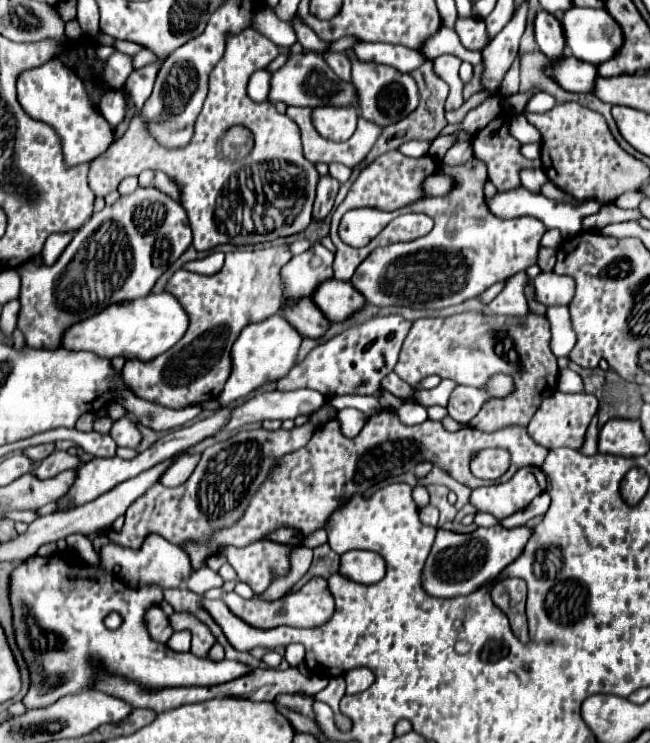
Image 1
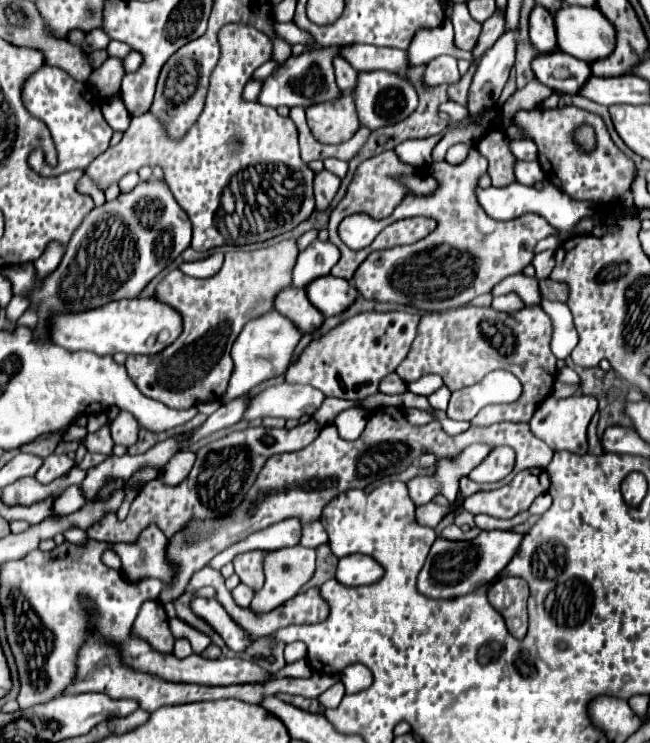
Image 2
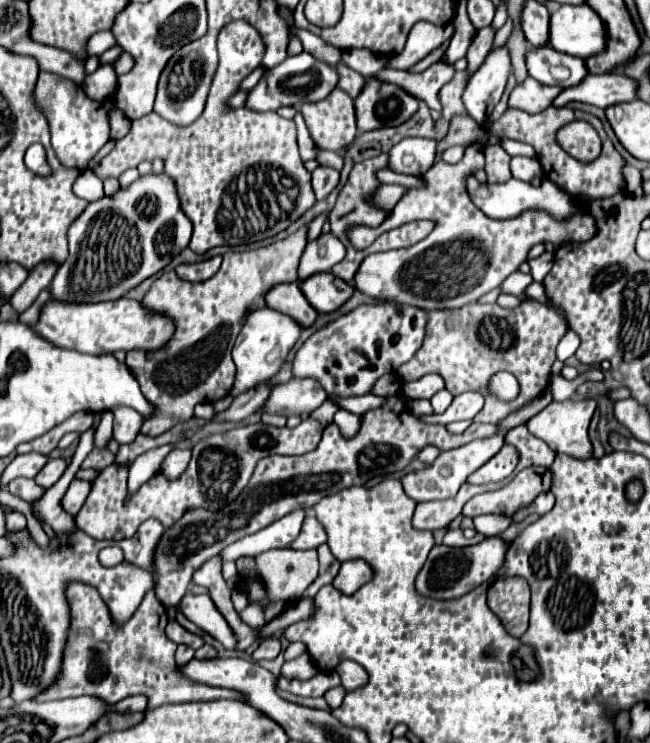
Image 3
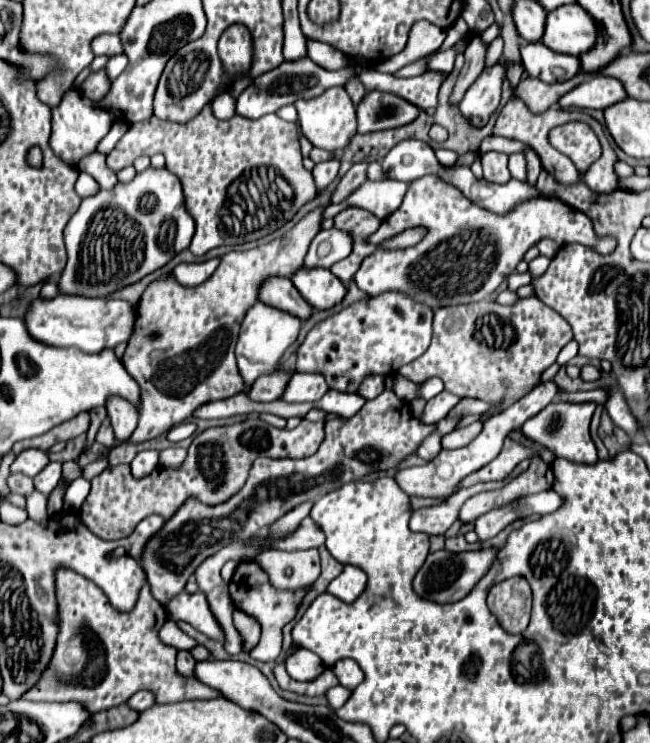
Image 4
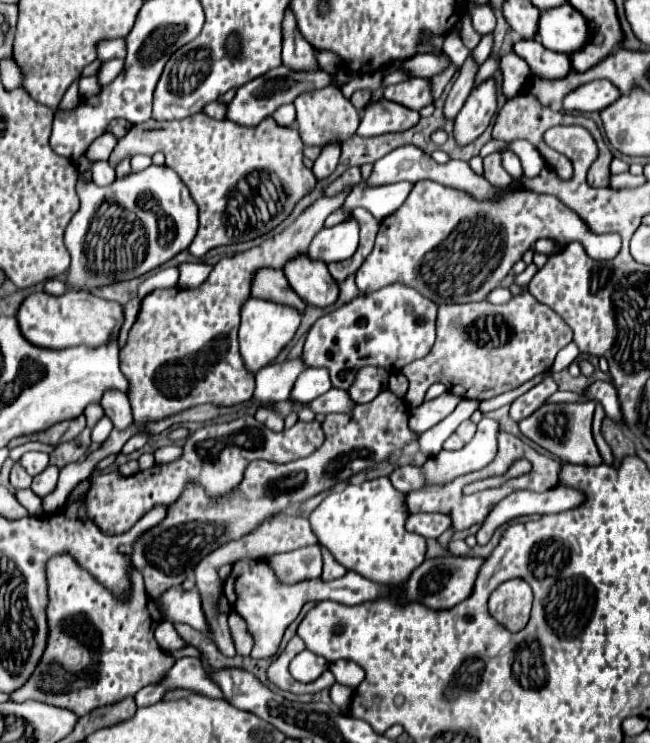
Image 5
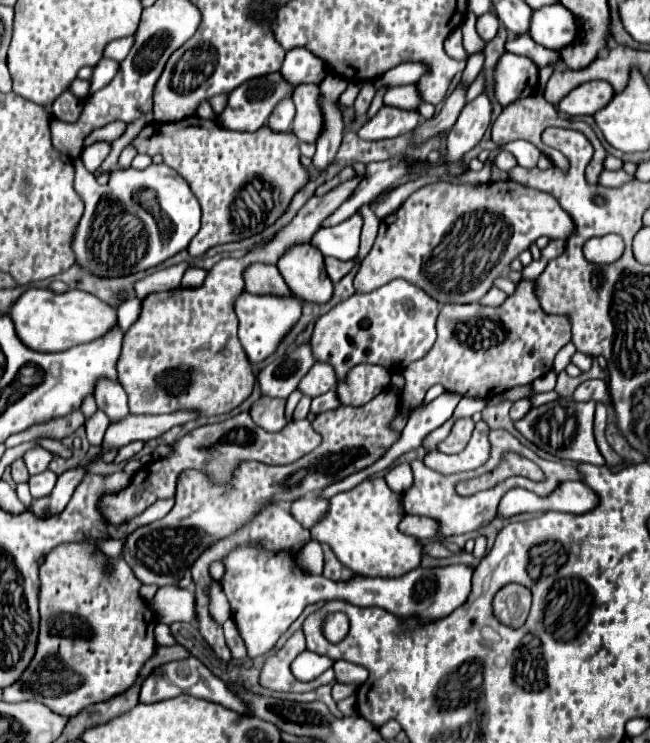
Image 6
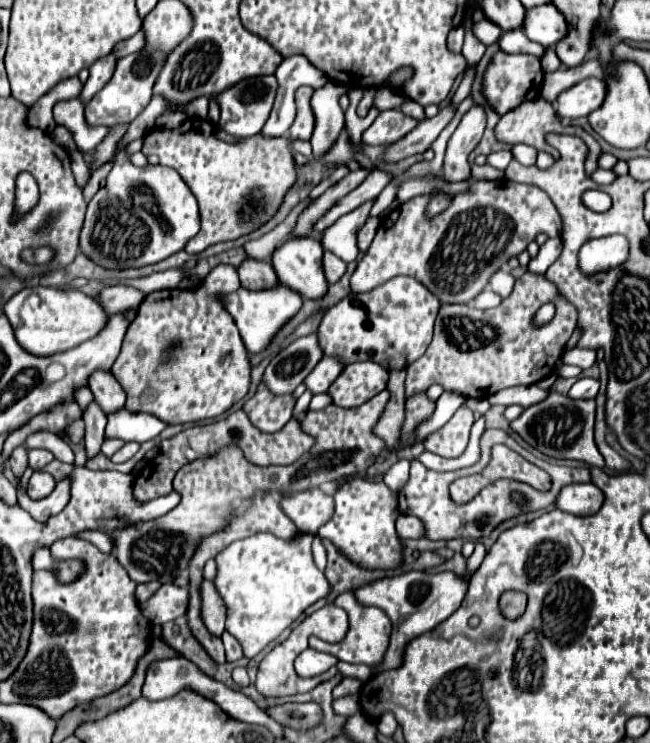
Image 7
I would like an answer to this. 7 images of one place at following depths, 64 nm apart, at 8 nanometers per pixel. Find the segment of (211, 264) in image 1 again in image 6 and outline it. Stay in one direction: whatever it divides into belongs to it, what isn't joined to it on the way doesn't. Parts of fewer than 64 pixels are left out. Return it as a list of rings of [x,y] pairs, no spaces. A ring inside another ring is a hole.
[[[192,266],[186,270],[186,274],[182,278],[182,286],[184,288],[198,288],[204,282],[204,278],[206,278],[206,270]]]

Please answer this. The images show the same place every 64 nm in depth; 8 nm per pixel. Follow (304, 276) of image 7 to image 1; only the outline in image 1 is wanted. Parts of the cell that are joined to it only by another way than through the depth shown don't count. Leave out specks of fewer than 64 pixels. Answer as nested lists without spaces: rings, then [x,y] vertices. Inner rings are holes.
[[[330,278],[312,294],[312,302],[322,308],[328,320],[342,322],[364,306],[364,296],[350,282]]]

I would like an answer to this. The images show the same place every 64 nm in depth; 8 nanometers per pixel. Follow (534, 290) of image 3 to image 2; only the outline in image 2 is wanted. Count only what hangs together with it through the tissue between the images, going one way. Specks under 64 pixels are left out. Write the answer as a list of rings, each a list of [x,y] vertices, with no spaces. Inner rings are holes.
[[[542,296],[542,308],[554,320],[552,352],[556,358],[566,360],[578,344],[578,334],[576,334],[576,328],[572,324],[572,314],[564,302],[544,300],[544,296]]]

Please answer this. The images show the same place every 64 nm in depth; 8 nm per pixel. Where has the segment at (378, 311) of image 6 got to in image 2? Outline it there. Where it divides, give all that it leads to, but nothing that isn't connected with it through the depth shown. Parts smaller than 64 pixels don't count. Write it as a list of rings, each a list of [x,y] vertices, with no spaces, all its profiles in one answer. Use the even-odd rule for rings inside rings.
[[[406,310],[388,312],[362,312],[356,314],[336,328],[328,330],[320,338],[312,340],[298,360],[290,364],[286,382],[288,384],[310,384],[320,388],[324,396],[336,396],[344,400],[362,400],[378,392],[380,380],[394,372],[398,364],[408,356],[412,340],[416,338],[420,314]]]

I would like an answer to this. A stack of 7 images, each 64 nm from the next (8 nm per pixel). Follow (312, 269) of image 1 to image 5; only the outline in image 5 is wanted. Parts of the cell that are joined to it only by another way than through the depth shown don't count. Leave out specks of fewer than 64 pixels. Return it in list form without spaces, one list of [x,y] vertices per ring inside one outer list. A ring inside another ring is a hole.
[[[354,218],[334,226],[334,228],[322,228],[310,248],[308,248],[308,256],[310,258],[320,258],[326,264],[330,260],[346,260],[350,256],[354,256],[356,248],[358,248],[358,222]]]

